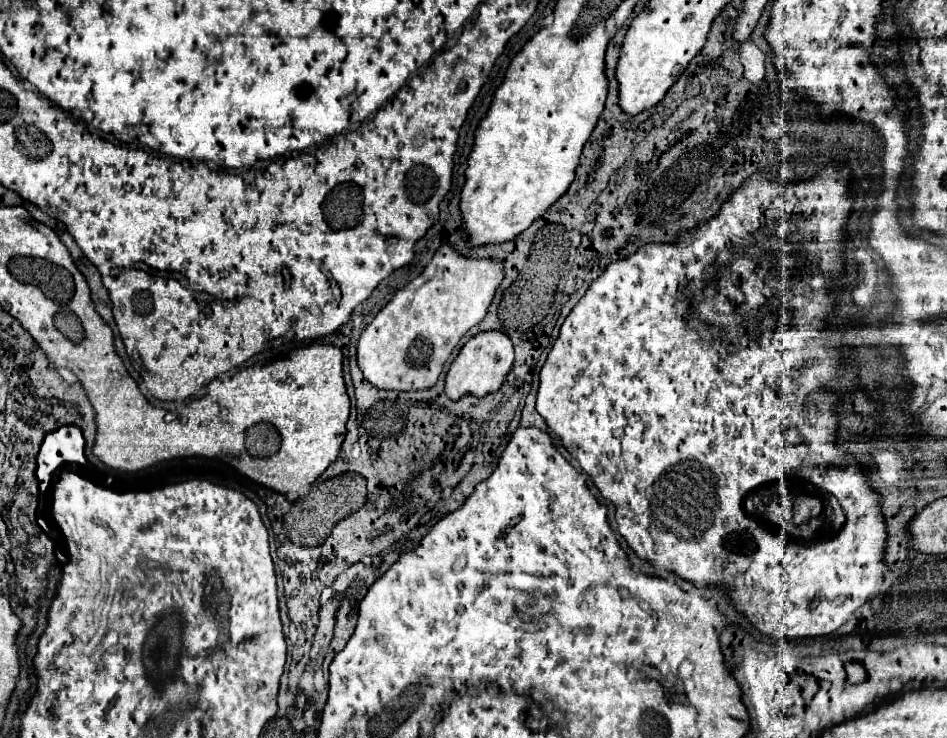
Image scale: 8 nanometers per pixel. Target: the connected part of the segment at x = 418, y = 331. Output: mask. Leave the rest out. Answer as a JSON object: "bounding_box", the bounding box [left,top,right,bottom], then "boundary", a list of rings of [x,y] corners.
{"bounding_box":[358,242,504,390],"boundary":[[[444,242],[432,256],[430,264],[424,272],[414,278],[408,286],[404,286],[380,312],[378,316],[364,328],[358,340],[358,366],[364,378],[382,390],[422,390],[432,388],[442,372],[444,362],[450,358],[458,340],[474,326],[478,326],[504,280],[504,264],[502,260],[474,260],[470,256],[458,254],[458,250]]]}

